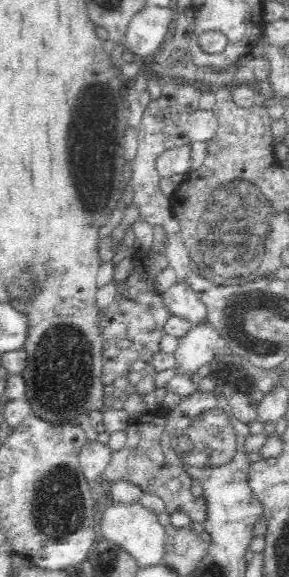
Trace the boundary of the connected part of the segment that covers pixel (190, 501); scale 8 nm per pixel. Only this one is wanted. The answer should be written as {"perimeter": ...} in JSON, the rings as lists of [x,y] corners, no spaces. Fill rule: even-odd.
{"perimeter":[[[151,411],[135,416],[127,425],[127,438],[124,445],[112,451],[110,461],[102,470],[101,478],[104,482],[129,480],[141,486],[143,491],[151,491],[163,498],[166,512],[171,515],[183,512],[193,519],[193,522],[205,522],[208,517],[208,506],[205,495],[193,496],[191,492],[191,476],[185,470],[176,469],[175,465],[167,460],[162,451],[160,440],[166,425],[166,417],[153,415]]]}

